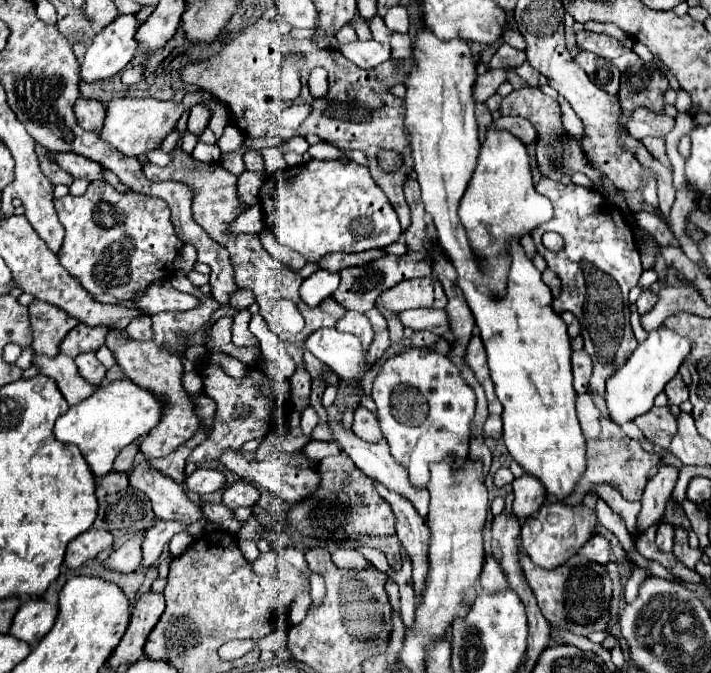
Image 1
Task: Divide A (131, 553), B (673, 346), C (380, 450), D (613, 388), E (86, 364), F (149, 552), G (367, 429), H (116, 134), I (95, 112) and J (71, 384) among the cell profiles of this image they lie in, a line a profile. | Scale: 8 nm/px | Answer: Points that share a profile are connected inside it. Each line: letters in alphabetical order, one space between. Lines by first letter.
A
B D
C
E
F
G
H
I
J

